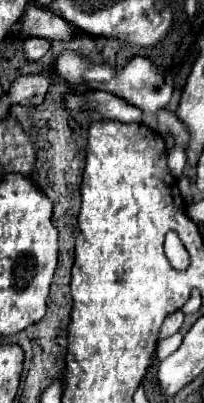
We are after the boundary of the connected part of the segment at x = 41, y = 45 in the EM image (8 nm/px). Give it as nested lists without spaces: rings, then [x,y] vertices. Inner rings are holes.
[[[28,38],[22,42],[22,54],[24,54],[24,60],[28,62],[38,62],[46,50],[50,48],[50,44],[44,40],[44,38]]]

